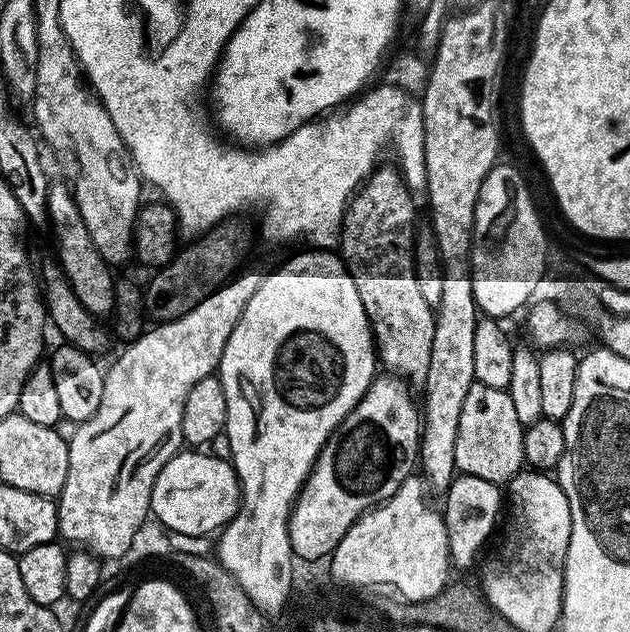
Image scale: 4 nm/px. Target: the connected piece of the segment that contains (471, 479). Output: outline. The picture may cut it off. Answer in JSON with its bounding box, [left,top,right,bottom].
[443,473,503,569]

